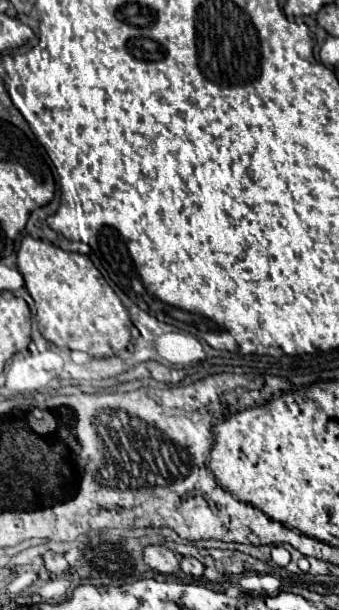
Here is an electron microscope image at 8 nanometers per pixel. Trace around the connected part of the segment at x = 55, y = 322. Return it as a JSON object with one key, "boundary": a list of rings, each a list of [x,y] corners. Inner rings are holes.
{"boundary":[[[28,235],[20,243],[16,265],[36,303],[38,329],[50,343],[86,351],[92,357],[112,357],[126,349],[132,329],[128,311],[88,255],[62,251],[52,243]]]}

